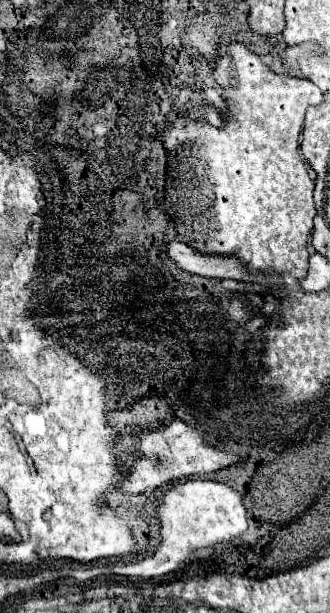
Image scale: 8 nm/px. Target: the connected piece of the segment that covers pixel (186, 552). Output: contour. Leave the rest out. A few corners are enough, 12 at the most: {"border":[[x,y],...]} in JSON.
{"border":[[186,481],[156,507],[160,547],[116,575],[160,577],[248,529],[242,497]]}

